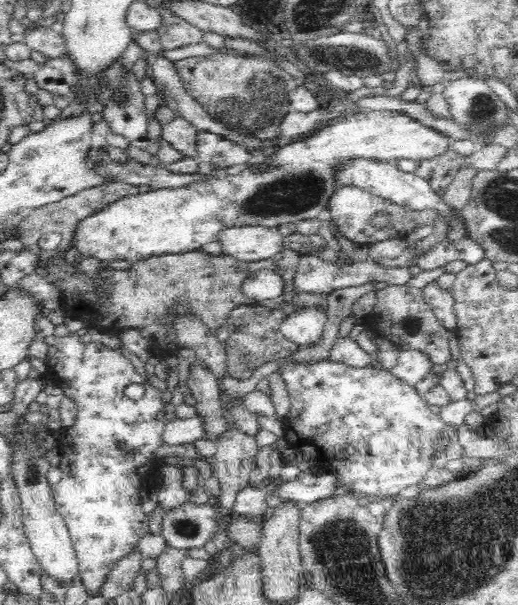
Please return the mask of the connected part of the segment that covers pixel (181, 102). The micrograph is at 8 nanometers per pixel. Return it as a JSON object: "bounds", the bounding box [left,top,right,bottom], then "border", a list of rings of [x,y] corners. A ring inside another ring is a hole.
{"bounds":[134,31,243,144],"border":[[[157,31],[135,33],[134,43],[142,49],[140,59],[146,63],[146,77],[154,81],[156,85],[155,94],[159,97],[159,107],[168,107],[176,117],[184,118],[190,122],[198,132],[215,133],[216,135],[224,136],[224,138],[238,144],[243,143],[243,138],[240,137],[240,131],[228,129],[223,123],[210,118],[210,115],[204,110],[201,103],[194,98],[186,88],[184,82],[180,78],[180,72],[176,68],[175,61],[170,61],[162,55],[162,45]]]}

